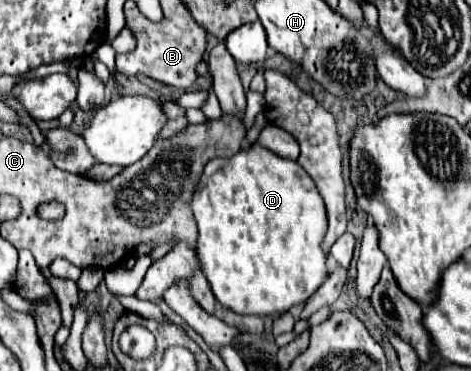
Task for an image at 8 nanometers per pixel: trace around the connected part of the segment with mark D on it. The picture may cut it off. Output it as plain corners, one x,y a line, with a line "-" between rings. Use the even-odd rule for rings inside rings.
259,143
241,149
231,159
217,157
205,165
189,207
199,229
195,251
201,261
201,271
223,307
243,315
289,311
293,305
305,303
325,281
327,257
321,249
321,239
327,231
325,205
313,179
297,161
283,159

